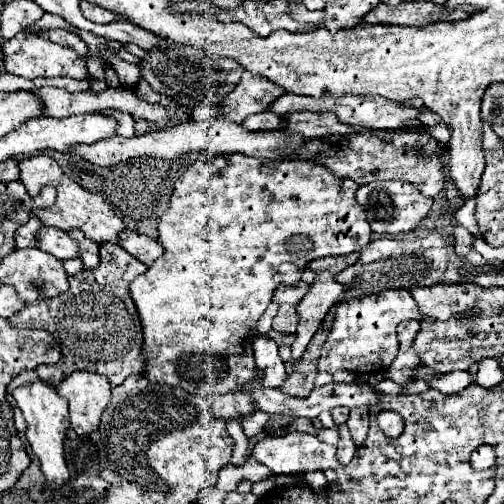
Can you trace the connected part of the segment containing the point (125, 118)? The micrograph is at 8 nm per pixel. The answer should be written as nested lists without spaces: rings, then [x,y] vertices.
[[[106,110],[102,114],[114,116],[118,120],[118,132],[120,132],[120,136],[126,136],[126,138],[136,136],[136,122],[134,122],[134,118],[130,114],[122,114],[122,112],[116,112],[116,110]]]

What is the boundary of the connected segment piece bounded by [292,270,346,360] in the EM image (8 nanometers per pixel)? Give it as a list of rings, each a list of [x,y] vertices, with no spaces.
[[[322,270],[316,274],[316,280],[314,280],[310,292],[296,306],[296,310],[300,314],[300,322],[298,322],[298,330],[296,330],[296,342],[292,344],[292,360],[302,358],[308,342],[312,340],[314,332],[322,324],[324,316],[340,300],[340,296],[344,292],[346,292],[346,286],[336,282],[332,272]]]

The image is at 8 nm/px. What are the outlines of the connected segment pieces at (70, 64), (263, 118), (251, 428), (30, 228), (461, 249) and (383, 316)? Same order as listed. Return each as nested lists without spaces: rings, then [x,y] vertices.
[[[16,34],[14,38],[6,40],[2,48],[4,48],[4,68],[10,74],[16,74],[28,80],[38,76],[70,76],[76,80],[90,80],[90,82],[94,80],[88,72],[86,60],[74,48],[44,40],[40,34]]]
[[[260,112],[260,114],[248,116],[242,122],[242,126],[252,130],[252,132],[258,132],[258,130],[282,130],[284,128],[284,118],[280,118],[276,114],[270,114],[270,112]]]
[[[256,410],[250,420],[242,422],[244,434],[246,434],[246,436],[256,436],[256,434],[260,434],[260,432],[264,430],[268,418],[270,418],[270,414],[266,414],[266,412],[262,412],[262,410]]]
[[[32,216],[22,228],[16,230],[16,248],[24,250],[24,248],[36,248],[36,234],[40,232],[42,224],[36,216]]]
[[[454,224],[454,236],[456,236],[456,253],[459,256],[465,256],[472,248],[472,236],[466,228],[462,228],[460,224]]]
[[[384,290],[380,294],[340,302],[336,308],[332,330],[320,352],[318,370],[330,374],[338,370],[348,370],[356,374],[386,370],[398,354],[396,326],[402,320],[420,320],[418,306],[408,290]]]

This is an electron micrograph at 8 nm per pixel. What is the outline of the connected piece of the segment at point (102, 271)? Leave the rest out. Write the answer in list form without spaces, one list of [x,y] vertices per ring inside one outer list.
[[[110,242],[100,244],[100,264],[94,270],[82,270],[76,276],[70,276],[70,288],[64,294],[32,302],[32,306],[22,308],[10,318],[10,322],[22,330],[34,328],[34,312],[54,312],[48,322],[48,330],[60,344],[62,358],[46,368],[46,374],[50,376],[42,378],[46,384],[56,388],[56,384],[72,372],[88,370],[108,376],[110,384],[118,386],[128,376],[142,372],[142,324],[132,298],[128,298],[128,284],[146,270],[148,268],[122,246]]]

